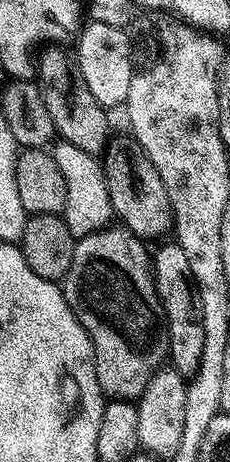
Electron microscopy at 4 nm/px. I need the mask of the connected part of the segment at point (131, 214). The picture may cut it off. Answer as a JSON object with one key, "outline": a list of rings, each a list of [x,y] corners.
{"outline":[[[131,136],[113,138],[105,148],[102,155],[105,179],[108,183],[109,198],[112,200],[112,207],[115,218],[125,228],[148,241],[150,237],[158,236],[165,228],[171,226],[170,200],[164,190],[163,180],[160,179],[156,167],[140,147],[138,141]]]}

